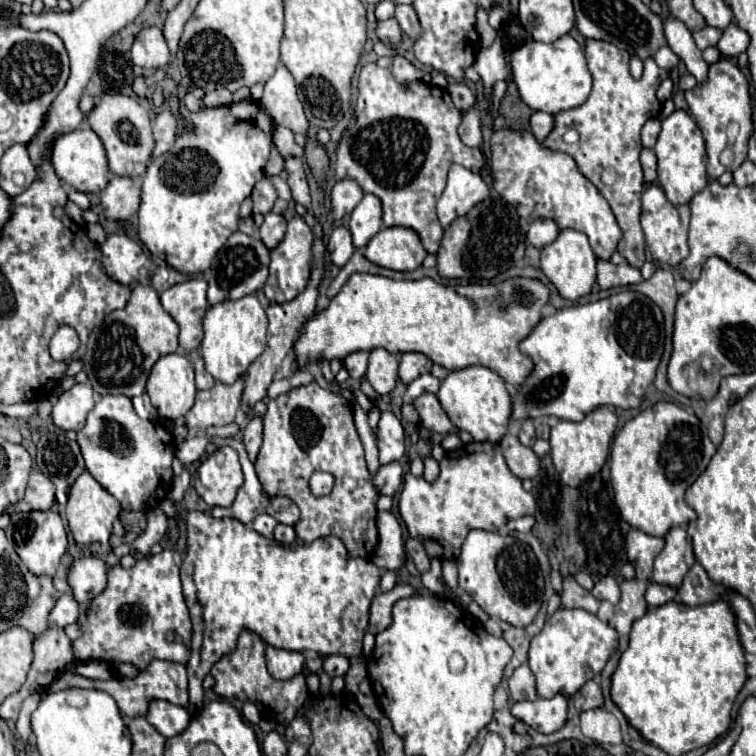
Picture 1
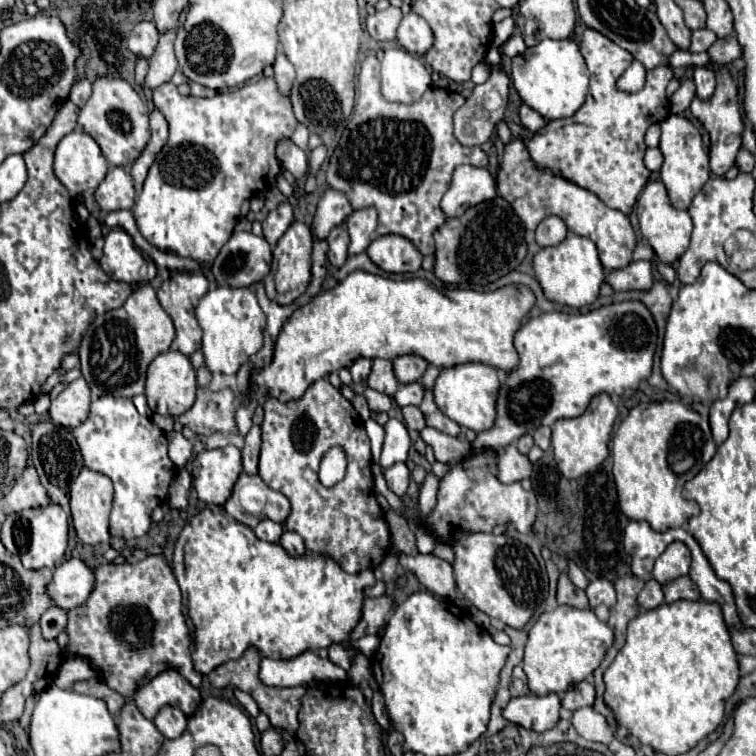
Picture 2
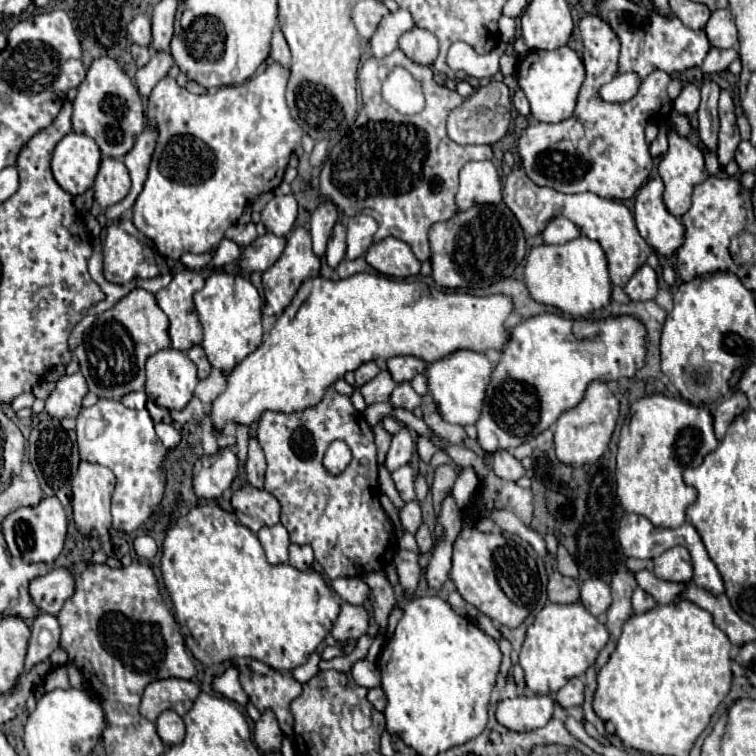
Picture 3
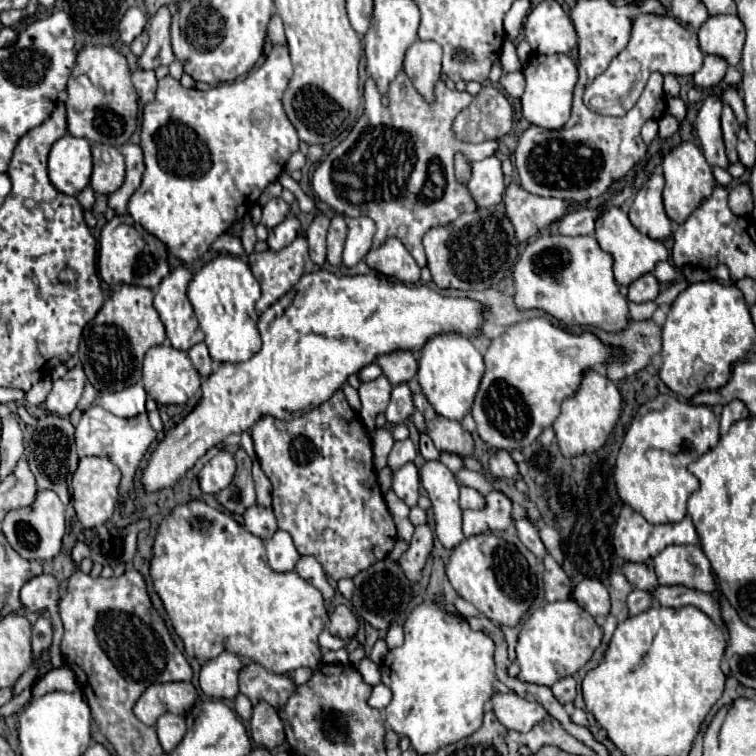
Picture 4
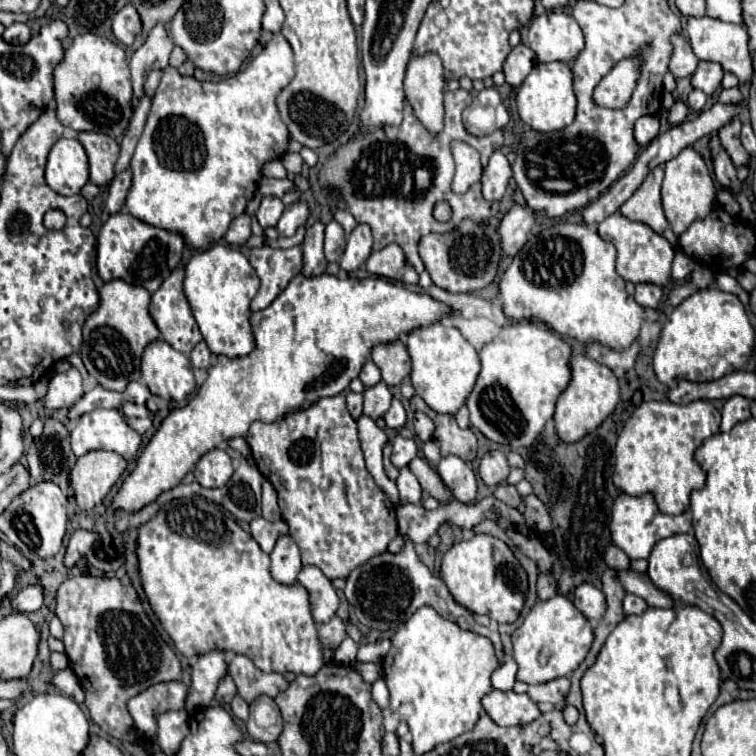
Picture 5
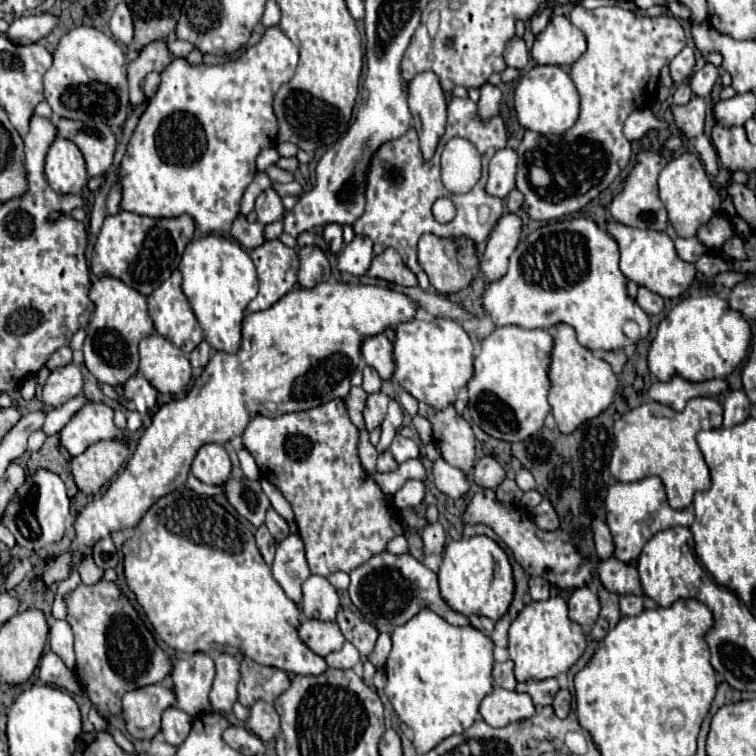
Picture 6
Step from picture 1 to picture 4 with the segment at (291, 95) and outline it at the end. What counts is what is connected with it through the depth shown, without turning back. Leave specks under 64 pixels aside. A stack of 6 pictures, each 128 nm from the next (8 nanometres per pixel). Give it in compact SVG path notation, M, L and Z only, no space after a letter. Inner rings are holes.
M272 14L272 18L270 18L270 24L268 24L268 42L270 44L286 44L284 26L282 26L282 20L280 20L278 14Z

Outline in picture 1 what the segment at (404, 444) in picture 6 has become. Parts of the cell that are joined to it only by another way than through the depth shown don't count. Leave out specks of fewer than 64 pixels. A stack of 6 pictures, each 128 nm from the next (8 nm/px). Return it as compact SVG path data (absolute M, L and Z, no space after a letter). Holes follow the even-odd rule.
M382 412L378 422L378 434L376 434L378 450L380 450L380 464L396 462L404 456L404 428L400 420L392 412Z

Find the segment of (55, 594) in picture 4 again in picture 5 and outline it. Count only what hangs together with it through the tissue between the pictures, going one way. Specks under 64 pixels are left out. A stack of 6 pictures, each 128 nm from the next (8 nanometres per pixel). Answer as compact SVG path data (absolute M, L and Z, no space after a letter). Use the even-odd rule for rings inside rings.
M26 586L18 594L10 598L10 606L16 612L34 612L42 606L42 588L40 586Z

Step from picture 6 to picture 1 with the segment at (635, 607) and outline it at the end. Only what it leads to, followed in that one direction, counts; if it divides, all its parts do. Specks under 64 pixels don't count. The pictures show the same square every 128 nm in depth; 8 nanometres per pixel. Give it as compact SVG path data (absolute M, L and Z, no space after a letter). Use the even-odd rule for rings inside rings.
M650 582L648 590L646 590L646 602L648 606L662 606L666 602L670 602L674 598L676 590L670 588L670 586L664 586L664 584L656 584L656 582Z

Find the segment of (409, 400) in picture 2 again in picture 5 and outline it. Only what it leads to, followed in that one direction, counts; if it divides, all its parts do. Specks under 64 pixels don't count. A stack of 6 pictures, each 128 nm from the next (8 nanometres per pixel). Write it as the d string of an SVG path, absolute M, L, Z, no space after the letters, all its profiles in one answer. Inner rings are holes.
M398 398L392 400L390 410L384 414L384 422L386 422L386 428L390 428L390 430L396 430L398 426L406 424L406 410Z

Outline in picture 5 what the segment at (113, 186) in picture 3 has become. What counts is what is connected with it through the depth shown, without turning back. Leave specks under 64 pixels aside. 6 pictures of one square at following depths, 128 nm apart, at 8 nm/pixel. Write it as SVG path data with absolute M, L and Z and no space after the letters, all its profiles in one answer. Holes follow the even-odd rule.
M78 132L78 140L88 154L90 182L106 186L114 178L114 162L118 158L116 140L102 132Z

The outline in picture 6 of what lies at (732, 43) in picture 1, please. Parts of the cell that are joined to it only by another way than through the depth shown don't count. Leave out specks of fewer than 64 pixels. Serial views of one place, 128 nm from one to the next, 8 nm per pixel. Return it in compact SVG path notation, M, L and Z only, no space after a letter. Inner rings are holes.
M706 64L702 70L694 72L694 76L690 80L692 94L700 96L700 98L706 98L712 92L712 86L714 86L716 78L718 78L718 68L712 66L712 64Z

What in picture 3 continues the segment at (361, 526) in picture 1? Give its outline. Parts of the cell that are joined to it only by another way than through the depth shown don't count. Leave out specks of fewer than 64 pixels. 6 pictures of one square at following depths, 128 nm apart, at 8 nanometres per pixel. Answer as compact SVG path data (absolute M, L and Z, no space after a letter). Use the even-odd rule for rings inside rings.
M334 386L326 390L326 396L320 404L314 408L294 412L294 414L282 414L282 412L264 412L258 422L258 434L256 434L260 448L266 456L266 490L278 498L282 510L280 510L280 522L290 532L290 542L294 544L308 544L314 550L316 562L322 566L324 574L334 580L338 576L362 576L374 570L386 568L396 552L396 532L386 516L386 512L380 506L378 494L378 464L376 464L376 446L374 446L374 434L368 426L366 418L352 406L350 398L336 392ZM334 440L344 440L348 448L352 450L352 460L346 466L342 474L330 474L326 472L322 458L326 454L326 448Z

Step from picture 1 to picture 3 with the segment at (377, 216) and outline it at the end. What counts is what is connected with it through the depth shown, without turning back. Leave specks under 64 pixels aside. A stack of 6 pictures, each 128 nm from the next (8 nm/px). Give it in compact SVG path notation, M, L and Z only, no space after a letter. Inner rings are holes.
M358 214L358 216L352 216L348 220L346 228L348 228L346 258L356 260L356 258L364 256L366 250L372 246L372 238L374 238L378 224L376 224L376 220L372 220L372 216Z

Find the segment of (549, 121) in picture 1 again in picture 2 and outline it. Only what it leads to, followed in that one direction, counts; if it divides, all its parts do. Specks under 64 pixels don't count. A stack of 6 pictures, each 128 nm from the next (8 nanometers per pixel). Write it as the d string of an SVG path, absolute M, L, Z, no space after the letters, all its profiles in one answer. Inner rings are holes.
M526 104L520 106L520 120L530 132L536 132L538 128L542 128L546 124L546 120L538 112L534 112L530 106L526 106Z

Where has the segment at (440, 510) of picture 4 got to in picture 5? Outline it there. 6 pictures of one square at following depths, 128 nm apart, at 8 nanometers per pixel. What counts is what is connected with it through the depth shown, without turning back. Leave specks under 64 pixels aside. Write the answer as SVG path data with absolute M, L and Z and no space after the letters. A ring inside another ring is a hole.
M416 456L416 458L408 464L408 468L410 468L410 470L414 472L414 476L418 478L422 490L428 492L430 496L434 496L440 504L444 504L444 502L448 502L448 500L452 498L450 490L444 486L444 482L440 480L438 472L434 472L434 470L428 466L428 462L424 462L422 458Z

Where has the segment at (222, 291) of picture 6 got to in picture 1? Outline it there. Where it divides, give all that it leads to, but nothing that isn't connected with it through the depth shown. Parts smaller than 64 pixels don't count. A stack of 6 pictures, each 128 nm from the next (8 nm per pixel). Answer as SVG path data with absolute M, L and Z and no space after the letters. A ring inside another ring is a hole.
M248 294L240 300L224 300L220 304L208 306L204 318L204 340L202 340L202 358L206 362L206 370L224 384L232 384L240 378L248 364L260 356L266 348L266 328L268 318L254 294Z

